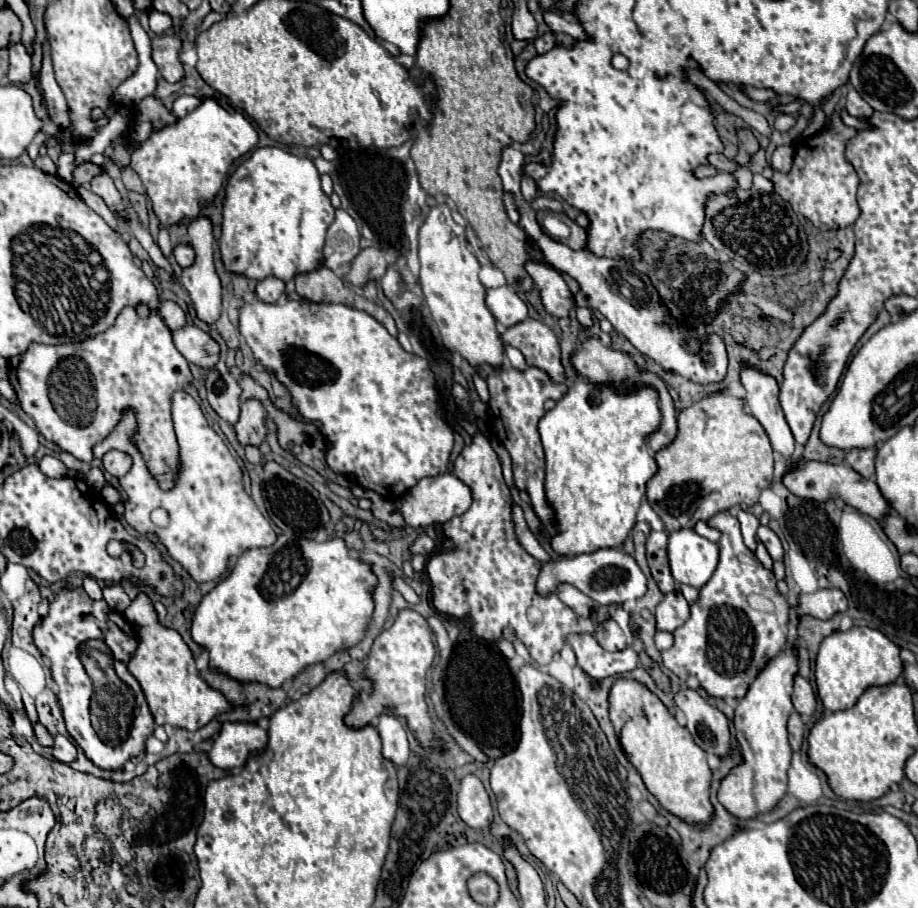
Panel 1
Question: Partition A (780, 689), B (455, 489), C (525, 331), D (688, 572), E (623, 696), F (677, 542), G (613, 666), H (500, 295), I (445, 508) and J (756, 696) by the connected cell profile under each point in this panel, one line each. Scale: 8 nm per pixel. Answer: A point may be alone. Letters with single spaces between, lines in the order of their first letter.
A J
B I
C
D F
E
G
H

